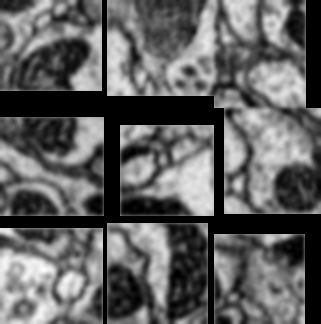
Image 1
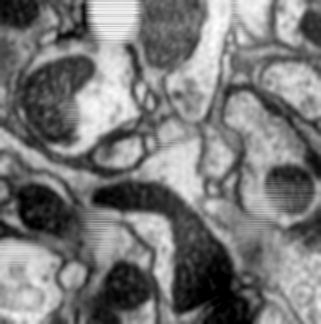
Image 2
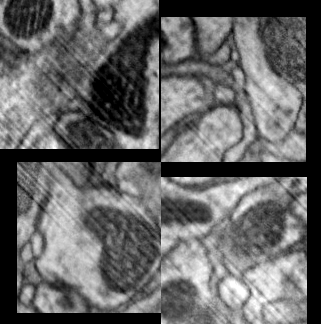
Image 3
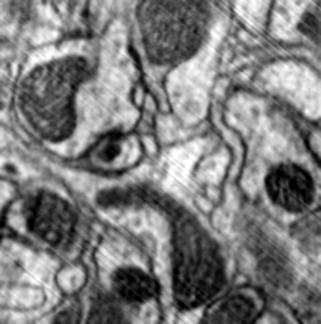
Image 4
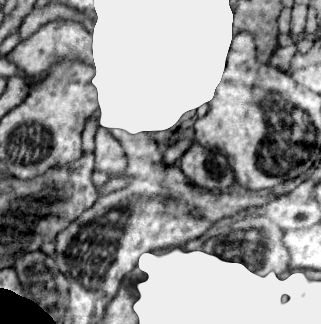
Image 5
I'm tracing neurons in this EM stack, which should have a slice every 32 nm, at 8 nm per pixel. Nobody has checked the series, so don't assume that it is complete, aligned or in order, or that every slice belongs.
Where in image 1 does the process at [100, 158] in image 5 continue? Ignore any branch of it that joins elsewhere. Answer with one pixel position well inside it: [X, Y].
[230, 150]

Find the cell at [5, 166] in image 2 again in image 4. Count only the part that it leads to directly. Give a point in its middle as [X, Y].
[10, 165]

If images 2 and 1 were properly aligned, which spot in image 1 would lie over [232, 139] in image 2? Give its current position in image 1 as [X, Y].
[242, 137]

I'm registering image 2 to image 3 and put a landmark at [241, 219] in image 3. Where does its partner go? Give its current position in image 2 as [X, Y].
[64, 204]

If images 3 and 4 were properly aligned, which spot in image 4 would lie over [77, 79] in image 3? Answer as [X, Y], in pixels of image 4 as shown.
[241, 254]

